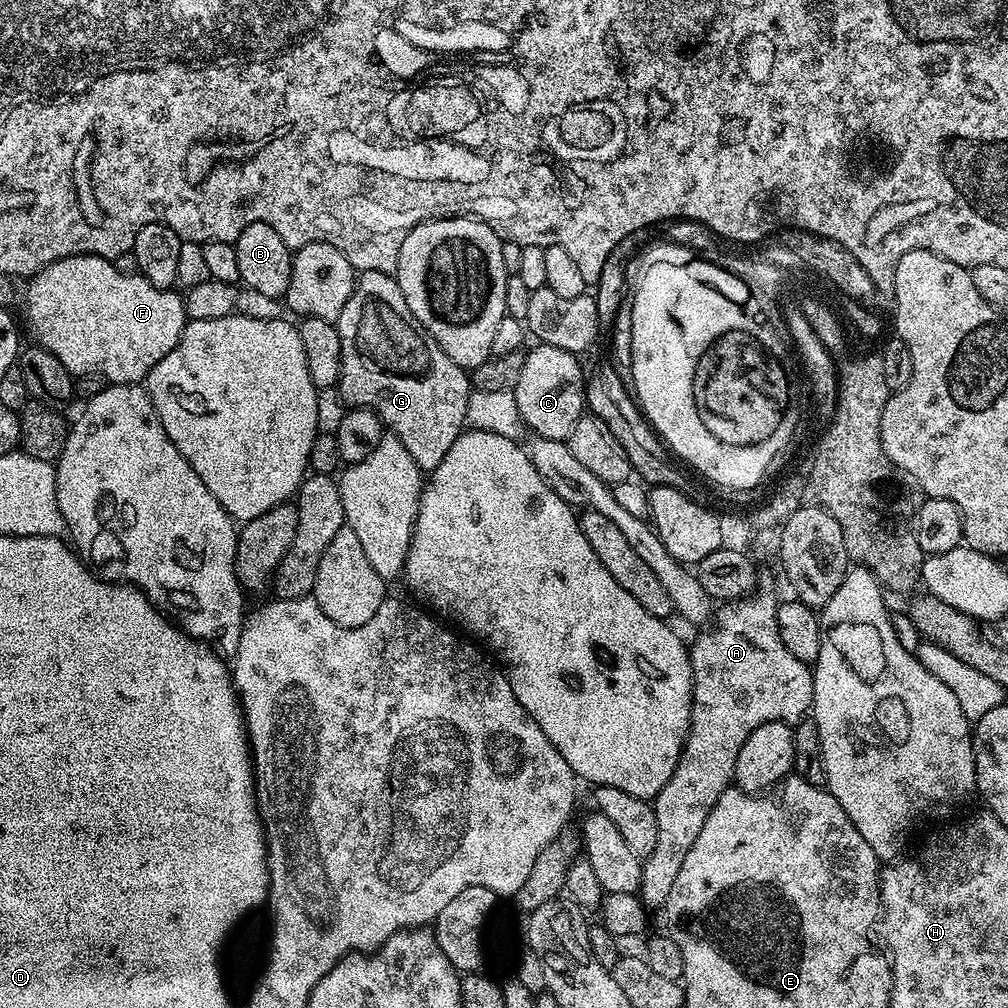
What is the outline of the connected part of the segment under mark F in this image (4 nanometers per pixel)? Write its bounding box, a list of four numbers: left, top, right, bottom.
[24,256,186,384]

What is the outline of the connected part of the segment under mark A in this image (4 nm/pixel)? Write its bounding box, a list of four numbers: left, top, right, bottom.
[638,588,814,910]

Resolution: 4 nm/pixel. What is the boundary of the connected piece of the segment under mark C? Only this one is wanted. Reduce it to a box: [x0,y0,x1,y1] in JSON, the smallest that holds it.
[514,343,586,441]

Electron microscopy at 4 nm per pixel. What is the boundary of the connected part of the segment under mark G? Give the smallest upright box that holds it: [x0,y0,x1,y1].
[335,272,470,474]

